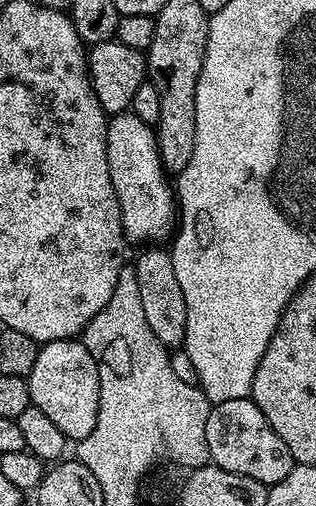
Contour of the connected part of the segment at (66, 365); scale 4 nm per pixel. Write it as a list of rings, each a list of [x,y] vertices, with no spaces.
[[[82,339],[54,340],[42,345],[37,354],[37,362],[33,365],[33,370],[25,379],[29,386],[31,403],[34,408],[42,410],[59,427],[61,434],[67,436],[68,441],[78,442],[92,432],[93,426],[97,426],[101,382],[97,374],[97,362],[93,362],[93,354],[89,354],[89,350],[84,346]]]

